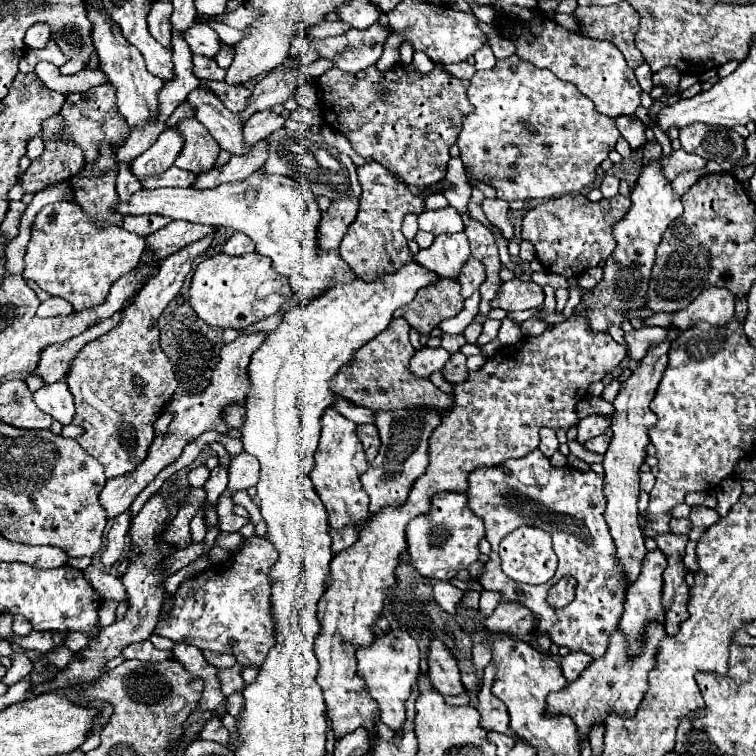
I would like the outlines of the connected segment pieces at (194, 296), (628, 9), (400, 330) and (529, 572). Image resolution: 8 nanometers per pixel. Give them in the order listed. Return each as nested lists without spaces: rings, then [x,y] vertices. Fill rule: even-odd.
[[[225,253],[213,255],[197,265],[191,281],[191,307],[209,325],[245,329],[269,315],[277,313],[279,307],[291,297],[287,279],[275,273],[271,259],[259,253],[247,253],[243,257],[231,257]]]
[[[627,1],[609,7],[577,7],[573,17],[579,21],[579,35],[613,43],[625,55],[631,69],[643,65],[645,59],[635,47],[639,15]]]
[[[403,317],[393,319],[383,333],[379,333],[371,343],[361,347],[355,353],[355,359],[347,363],[347,367],[343,367],[339,375],[335,375],[335,383],[331,383],[335,391],[349,403],[373,411],[399,411],[411,407],[425,407],[437,411],[439,415],[447,413],[455,405],[453,395],[439,391],[429,379],[415,379],[409,373],[409,359],[415,355],[415,349],[409,343],[409,329],[411,327]]]
[[[531,525],[511,531],[501,543],[501,569],[513,581],[519,583],[531,583],[531,585],[547,583],[557,569],[557,555],[551,547],[551,535],[541,527],[531,527]]]

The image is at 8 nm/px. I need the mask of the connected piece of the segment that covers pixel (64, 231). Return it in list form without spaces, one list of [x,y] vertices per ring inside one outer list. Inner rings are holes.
[[[57,201],[43,207],[33,225],[25,251],[25,281],[37,283],[49,295],[63,297],[75,311],[97,307],[105,301],[111,285],[139,265],[145,239],[117,225],[93,223],[77,203]]]

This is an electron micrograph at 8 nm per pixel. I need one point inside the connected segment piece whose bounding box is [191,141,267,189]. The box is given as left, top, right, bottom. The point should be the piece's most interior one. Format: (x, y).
(239, 168)

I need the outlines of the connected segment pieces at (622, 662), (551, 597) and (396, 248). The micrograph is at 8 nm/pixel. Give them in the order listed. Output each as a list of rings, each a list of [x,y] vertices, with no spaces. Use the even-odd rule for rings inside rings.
[[[651,623],[647,639],[645,639],[645,651],[643,655],[631,659],[627,655],[627,641],[623,639],[621,631],[615,631],[609,639],[609,649],[603,655],[603,659],[597,659],[575,679],[573,683],[567,683],[563,691],[551,693],[547,697],[547,707],[545,715],[567,715],[573,719],[577,725],[577,737],[579,743],[583,745],[589,739],[589,731],[597,723],[605,723],[607,715],[615,713],[619,717],[633,717],[645,691],[647,691],[647,673],[655,665],[655,653],[657,653],[657,643],[665,637],[665,629],[659,623]]]
[[[565,575],[563,579],[559,579],[559,581],[549,589],[547,603],[549,603],[551,607],[565,607],[565,605],[569,605],[569,603],[575,599],[575,587],[577,587],[577,581],[575,581],[571,575]]]
[[[365,163],[357,167],[359,183],[361,183],[360,206],[355,221],[348,227],[343,241],[341,241],[341,255],[355,271],[355,275],[367,283],[375,281],[383,273],[393,273],[399,267],[413,261],[413,253],[409,251],[407,239],[401,233],[401,223],[407,213],[423,213],[425,211],[425,197],[431,193],[443,193],[447,187],[445,181],[429,185],[423,193],[413,195],[403,183],[399,183],[383,165],[379,163]]]

